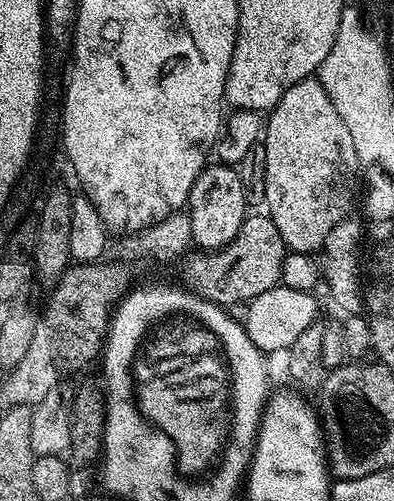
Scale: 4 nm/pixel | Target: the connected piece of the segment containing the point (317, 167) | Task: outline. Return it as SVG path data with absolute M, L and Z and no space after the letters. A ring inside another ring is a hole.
M319 79L302 80L281 94L266 121L261 143L265 148L265 208L281 234L284 249L318 253L329 232L348 219L350 212L347 211L355 196L355 175L361 171L353 137Z

